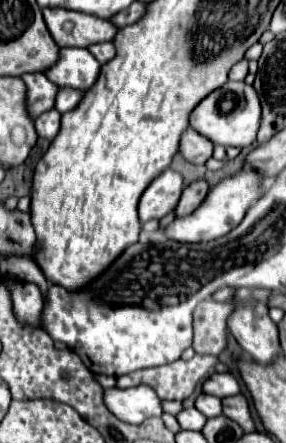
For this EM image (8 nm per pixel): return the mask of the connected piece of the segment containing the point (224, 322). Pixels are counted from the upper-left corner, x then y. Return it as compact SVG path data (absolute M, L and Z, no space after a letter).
M202 301L194 311L194 351L220 355L226 349L228 317L236 311L236 303Z

